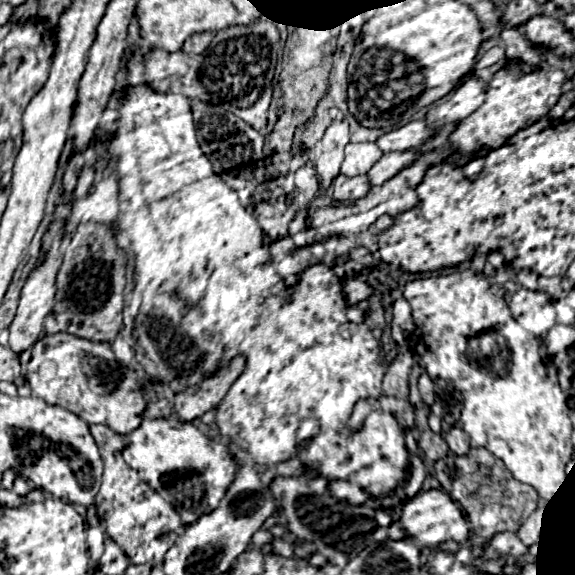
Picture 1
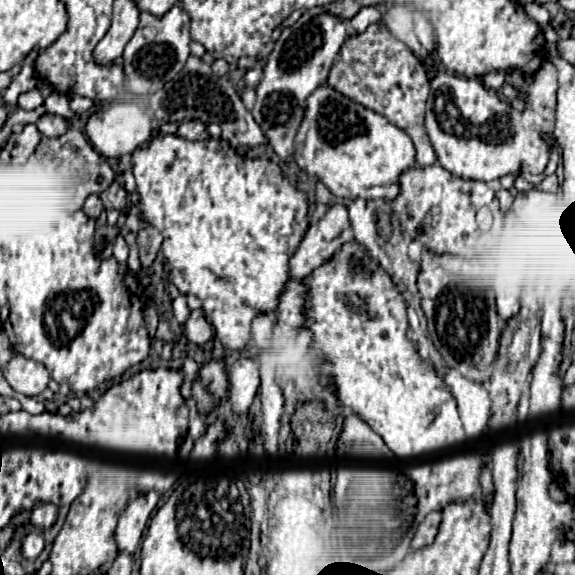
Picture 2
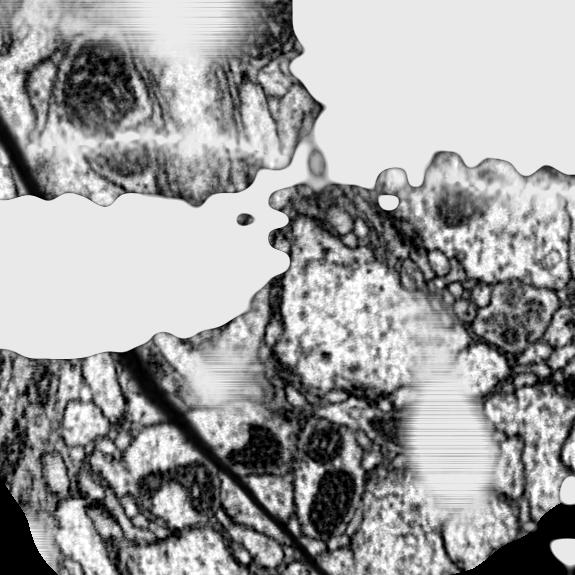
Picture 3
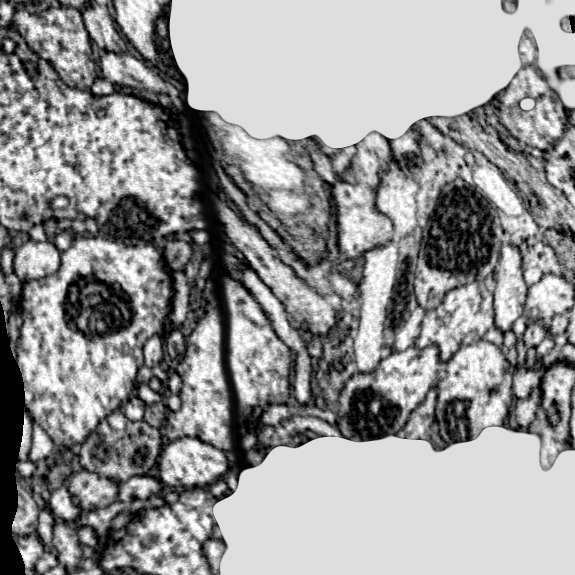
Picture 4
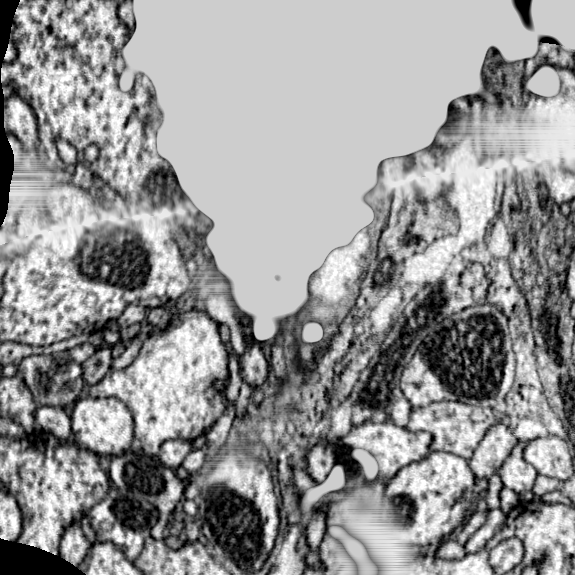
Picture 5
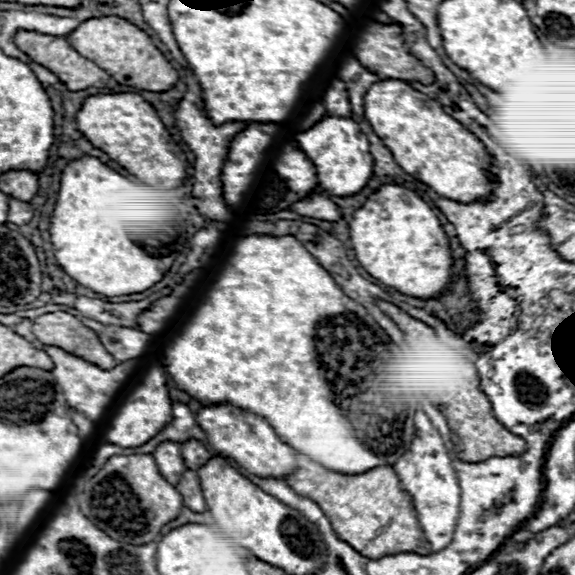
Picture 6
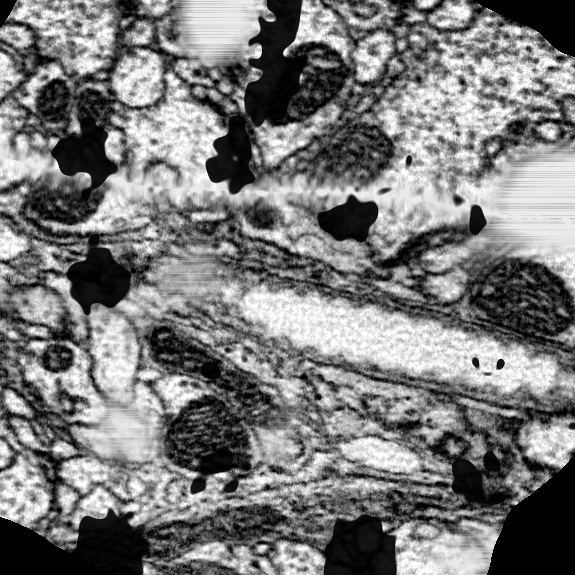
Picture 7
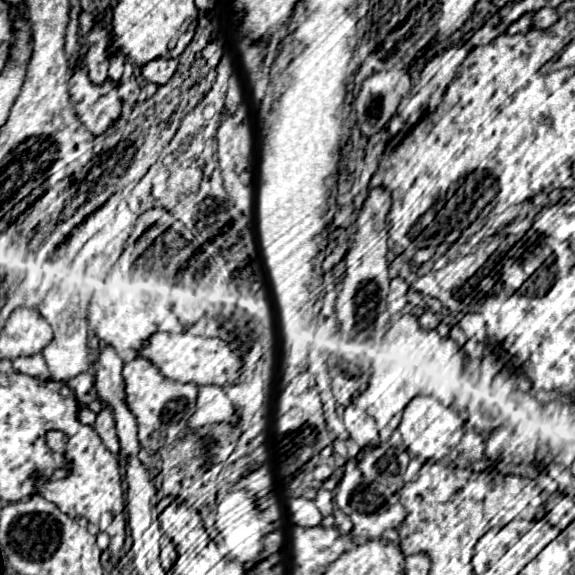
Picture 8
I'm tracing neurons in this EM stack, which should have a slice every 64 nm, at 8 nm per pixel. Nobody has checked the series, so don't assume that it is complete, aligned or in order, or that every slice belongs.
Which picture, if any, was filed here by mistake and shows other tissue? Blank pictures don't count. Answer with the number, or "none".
6

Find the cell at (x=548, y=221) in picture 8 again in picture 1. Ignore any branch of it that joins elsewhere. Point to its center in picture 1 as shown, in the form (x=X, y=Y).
(x=533, y=311)

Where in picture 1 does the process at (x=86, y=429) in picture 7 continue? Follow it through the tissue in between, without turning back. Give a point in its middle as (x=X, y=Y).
(x=35, y=297)

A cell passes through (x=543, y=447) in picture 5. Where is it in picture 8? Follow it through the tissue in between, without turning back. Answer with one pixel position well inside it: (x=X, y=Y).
(x=26, y=333)

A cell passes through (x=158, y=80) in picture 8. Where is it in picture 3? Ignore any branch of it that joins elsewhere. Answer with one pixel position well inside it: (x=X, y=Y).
(x=88, y=104)

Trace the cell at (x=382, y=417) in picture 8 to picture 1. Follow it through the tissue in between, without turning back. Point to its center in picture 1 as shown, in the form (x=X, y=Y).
(x=208, y=297)

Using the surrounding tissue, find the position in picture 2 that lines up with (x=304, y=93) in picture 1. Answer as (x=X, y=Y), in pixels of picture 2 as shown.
(x=292, y=500)

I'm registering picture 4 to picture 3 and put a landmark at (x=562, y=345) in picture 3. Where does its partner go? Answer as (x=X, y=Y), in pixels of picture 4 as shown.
(x=96, y=503)

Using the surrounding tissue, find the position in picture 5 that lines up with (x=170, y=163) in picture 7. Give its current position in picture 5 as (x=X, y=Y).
(x=190, y=389)

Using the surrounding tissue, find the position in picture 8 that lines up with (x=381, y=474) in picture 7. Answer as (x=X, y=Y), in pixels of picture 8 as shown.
(x=216, y=88)

